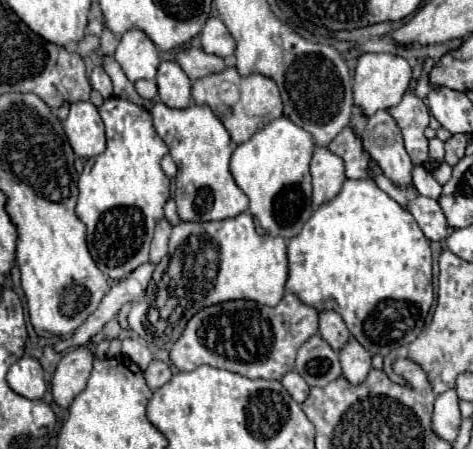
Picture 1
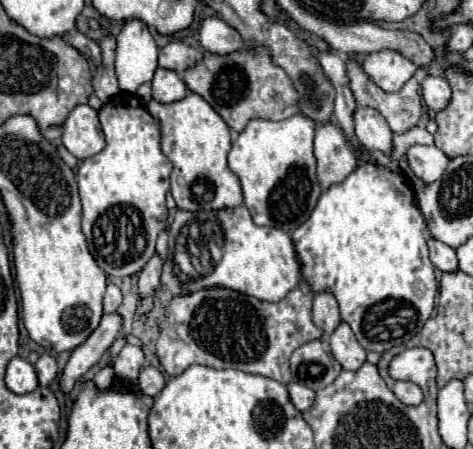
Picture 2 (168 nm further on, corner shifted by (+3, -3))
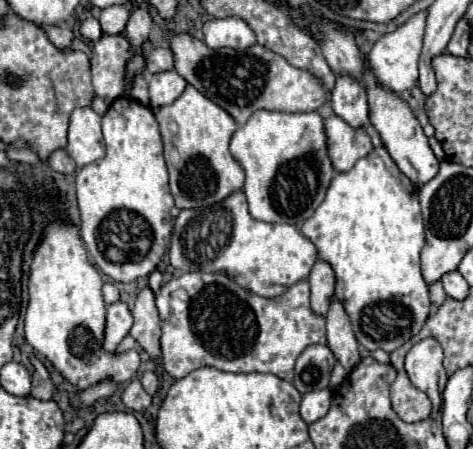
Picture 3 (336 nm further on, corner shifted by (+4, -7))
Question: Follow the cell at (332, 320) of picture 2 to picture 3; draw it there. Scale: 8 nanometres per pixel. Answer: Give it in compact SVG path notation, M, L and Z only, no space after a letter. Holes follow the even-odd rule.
M316 261L310 275L310 293L312 293L312 309L318 315L326 315L330 307L330 299L334 295L334 271L330 263L326 261Z

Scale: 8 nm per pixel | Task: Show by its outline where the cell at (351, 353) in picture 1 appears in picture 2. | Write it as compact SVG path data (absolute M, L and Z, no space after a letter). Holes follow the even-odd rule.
M341 323L335 333L331 335L331 351L339 365L347 371L357 371L365 363L365 349L357 343L351 327L347 323Z

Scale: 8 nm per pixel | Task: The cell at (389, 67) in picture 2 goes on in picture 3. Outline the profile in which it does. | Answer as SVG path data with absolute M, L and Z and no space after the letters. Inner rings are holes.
M420 11L412 15L406 23L402 23L396 31L382 35L372 51L370 51L370 67L374 67L374 75L386 83L392 91L406 91L412 89L412 85L418 81L418 59L422 51L422 35L424 35L424 25L426 25L426 11Z

